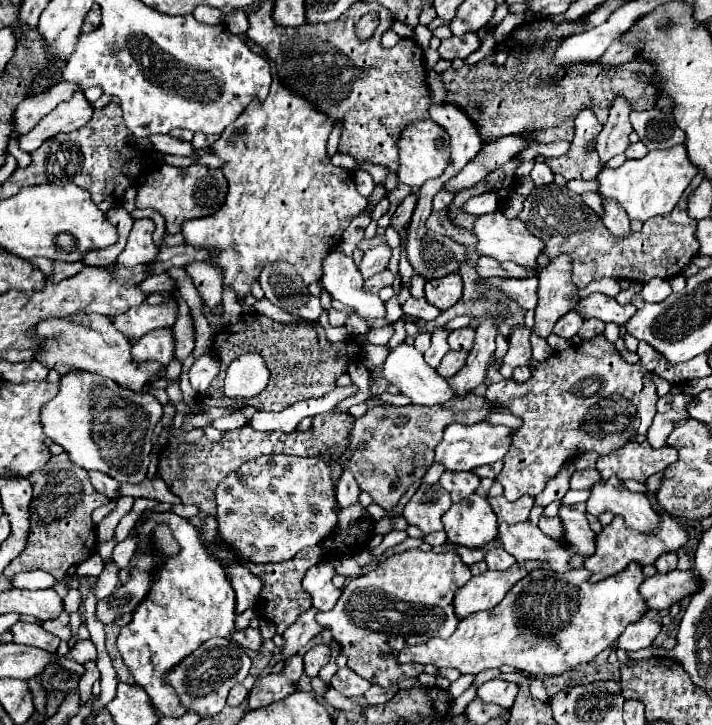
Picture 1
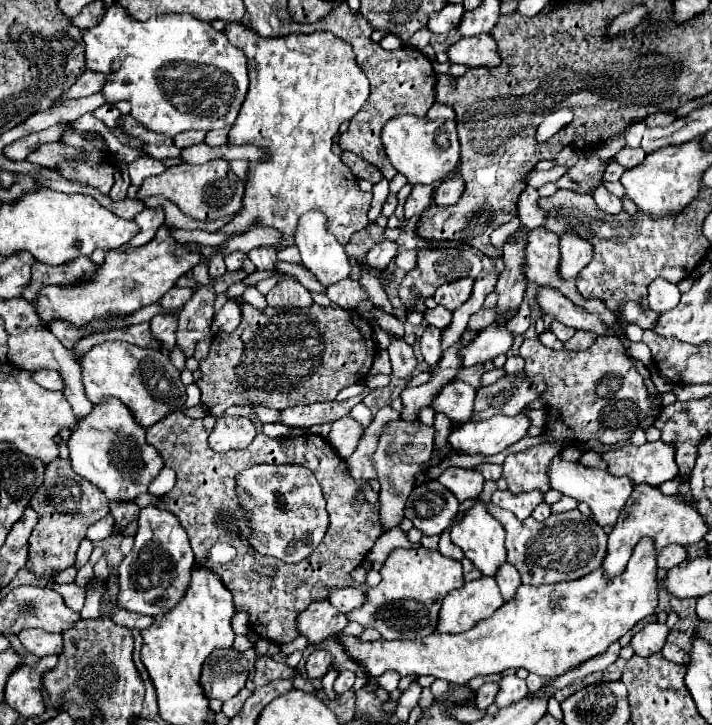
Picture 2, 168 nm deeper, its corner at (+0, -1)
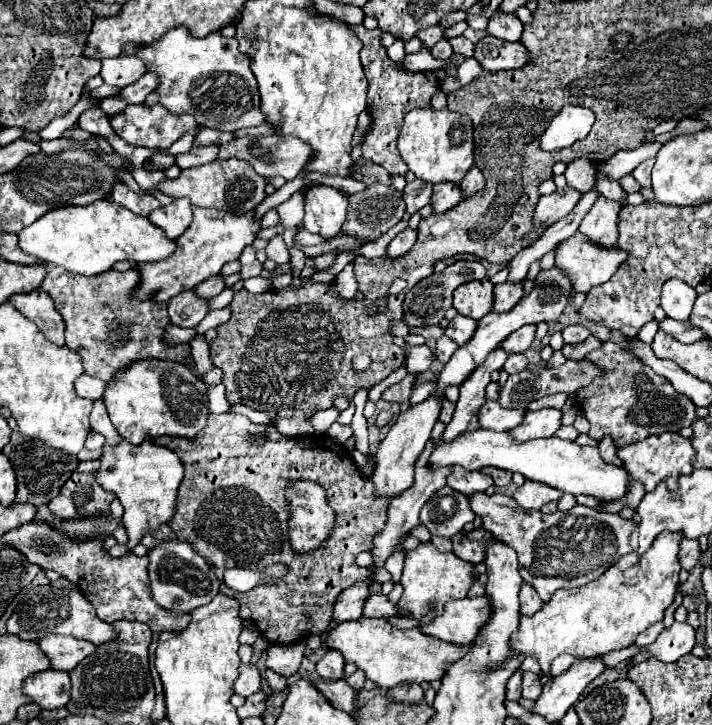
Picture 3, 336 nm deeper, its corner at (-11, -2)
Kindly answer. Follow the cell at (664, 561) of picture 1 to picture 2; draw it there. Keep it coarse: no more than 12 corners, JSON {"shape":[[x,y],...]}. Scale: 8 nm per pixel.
{"shape":[[664,547],[658,567],[672,569],[686,559],[684,547]]}

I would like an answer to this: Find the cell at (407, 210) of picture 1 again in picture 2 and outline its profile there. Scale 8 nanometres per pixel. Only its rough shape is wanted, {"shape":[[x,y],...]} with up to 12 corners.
{"shape":[[414,185],[406,199],[406,219],[434,203],[434,187]]}

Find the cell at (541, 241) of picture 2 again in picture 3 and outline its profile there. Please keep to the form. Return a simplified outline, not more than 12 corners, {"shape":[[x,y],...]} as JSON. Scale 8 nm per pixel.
{"shape":[[581,232],[555,246],[573,292],[607,282],[625,256]]}

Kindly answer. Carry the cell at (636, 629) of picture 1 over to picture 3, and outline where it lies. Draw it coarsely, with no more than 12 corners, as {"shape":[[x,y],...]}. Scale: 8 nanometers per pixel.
{"shape":[[673,622],[641,648],[661,662],[675,662],[695,646],[695,630]]}

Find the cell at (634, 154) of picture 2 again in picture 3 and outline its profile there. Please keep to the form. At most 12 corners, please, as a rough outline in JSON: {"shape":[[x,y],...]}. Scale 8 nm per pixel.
{"shape":[[655,158],[641,162],[633,176],[641,186],[651,186]]}

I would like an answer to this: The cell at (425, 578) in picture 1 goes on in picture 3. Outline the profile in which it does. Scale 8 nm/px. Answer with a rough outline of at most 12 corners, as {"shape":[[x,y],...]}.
{"shape":[[431,542],[405,552],[397,606],[423,628],[479,574]]}

